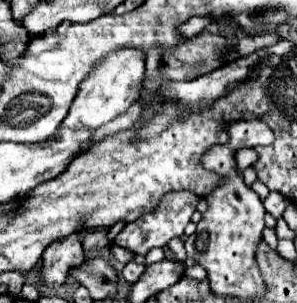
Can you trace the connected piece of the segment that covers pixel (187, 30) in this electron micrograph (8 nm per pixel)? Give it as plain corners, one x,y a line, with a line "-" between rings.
191,18
179,30
185,38
193,38
193,36
201,34
205,30
205,26
209,26
209,24
211,24
211,18

